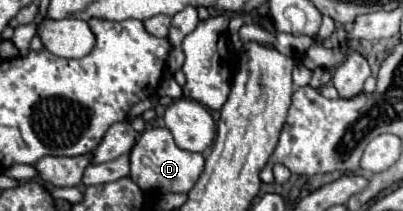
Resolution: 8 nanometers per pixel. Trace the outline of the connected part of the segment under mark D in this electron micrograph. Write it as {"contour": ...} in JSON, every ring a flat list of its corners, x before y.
{"contour":[[148,129,130,151,130,179,146,193,188,193,204,168,204,157,178,149,168,129]]}

